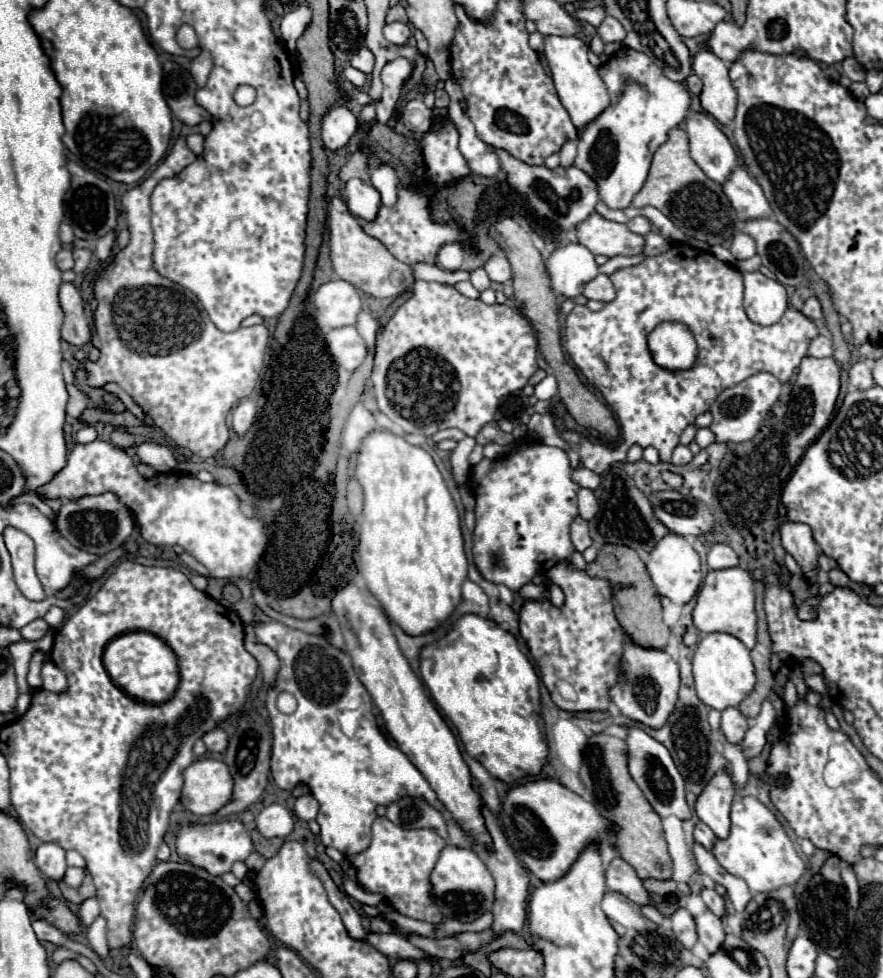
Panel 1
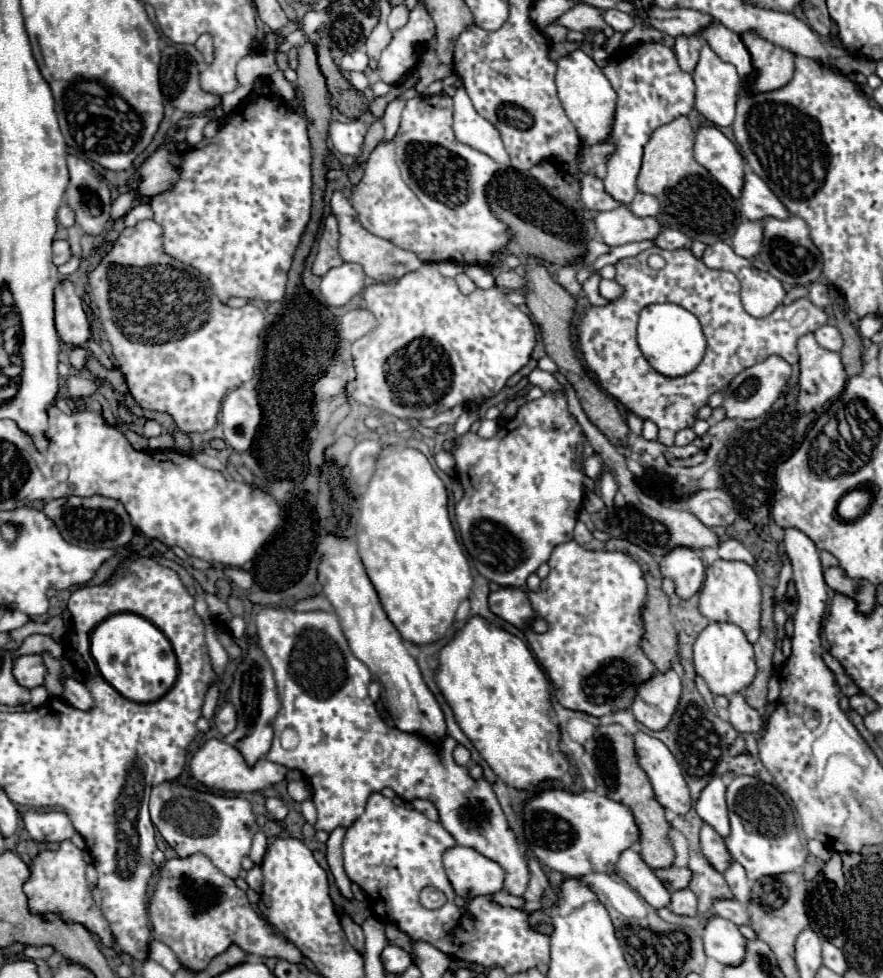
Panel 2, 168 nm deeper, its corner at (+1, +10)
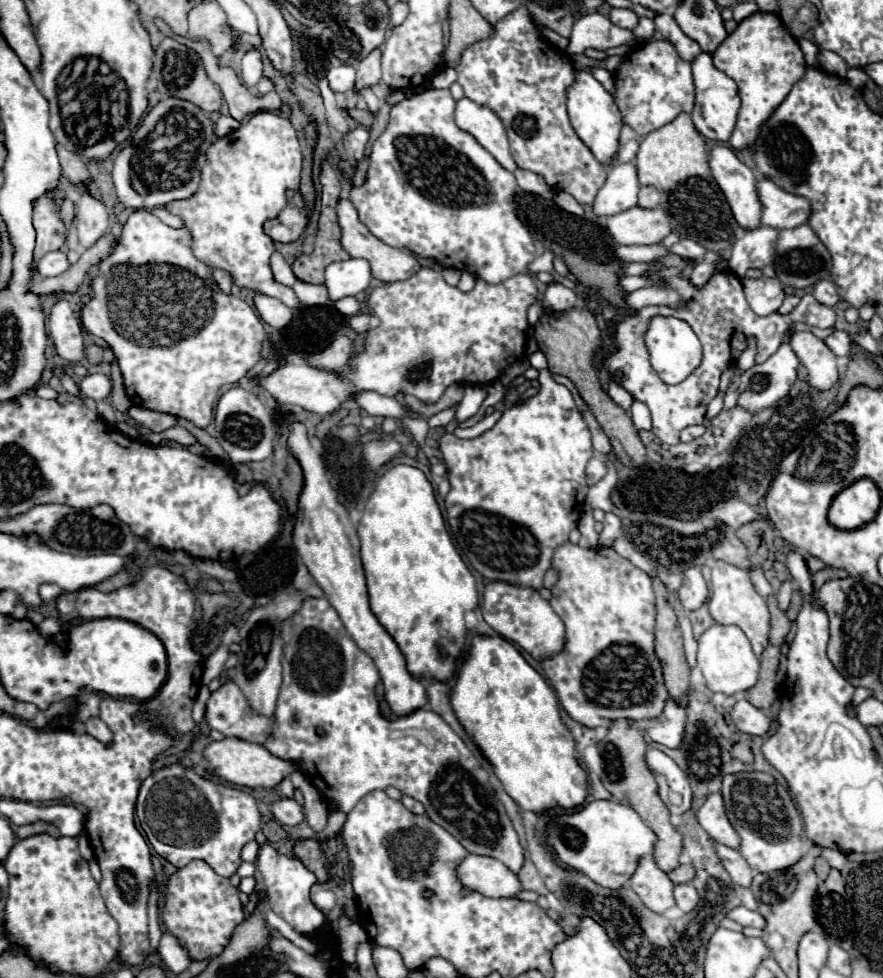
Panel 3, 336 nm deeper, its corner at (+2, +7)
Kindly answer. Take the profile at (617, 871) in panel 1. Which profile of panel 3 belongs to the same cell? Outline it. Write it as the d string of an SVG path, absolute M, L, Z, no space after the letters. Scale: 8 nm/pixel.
M649 854L639 860L637 870L629 878L629 886L643 900L643 904L657 914L665 912L675 904L673 900L675 884L669 880L669 876L663 870L657 868L657 864L653 862L653 856Z

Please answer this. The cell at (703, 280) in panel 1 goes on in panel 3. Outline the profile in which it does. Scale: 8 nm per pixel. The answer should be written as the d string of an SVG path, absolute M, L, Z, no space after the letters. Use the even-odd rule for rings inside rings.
M667 254L657 262L661 264L661 270L645 272L643 276L653 280L657 286L675 290L681 296L681 304L677 308L645 306L643 310L639 310L635 314L629 314L623 320L619 320L613 326L615 346L613 346L613 352L609 356L605 356L603 368L609 374L609 380L615 380L617 384L621 384L635 400L643 402L651 410L653 434L665 444L679 444L679 432L683 428L693 426L693 424L703 424L707 408L701 408L701 406L707 406L717 396L723 370L733 366L735 360L747 350L749 338L755 338L755 346L757 346L755 362L763 364L769 356L773 356L777 352L777 348L781 344L789 342L789 338L793 336L791 324L801 322L801 324L819 326L819 328L831 328L835 324L833 308L827 308L827 306L819 304L811 294L805 294L801 298L801 302L789 314L773 312L773 314L761 318L761 316L751 312L751 308L745 300L745 294L743 294L741 280L733 272L729 272L729 270L715 272L703 286L693 286L689 278L681 278L681 272L685 270L685 260L681 256ZM655 314L675 316L675 318L681 318L681 320L689 322L689 326L695 330L697 338L703 344L701 366L687 380L683 380L677 386L669 386L669 384L659 380L659 376L655 374L655 370L649 364L647 350L643 348L645 324Z

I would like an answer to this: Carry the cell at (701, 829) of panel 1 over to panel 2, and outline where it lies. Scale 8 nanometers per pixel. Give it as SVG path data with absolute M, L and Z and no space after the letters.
M704 825L704 827L702 827L700 845L702 845L702 853L706 855L706 859L708 859L720 873L724 873L724 869L728 869L728 865L732 863L732 859L728 857L728 849L726 849L726 845L724 845L724 839L722 839L710 825Z

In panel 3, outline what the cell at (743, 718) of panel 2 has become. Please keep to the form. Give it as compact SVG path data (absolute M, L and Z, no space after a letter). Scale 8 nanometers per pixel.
M737 700L737 704L731 708L731 720L739 732L751 736L765 736L771 728L769 712L755 708L747 700Z

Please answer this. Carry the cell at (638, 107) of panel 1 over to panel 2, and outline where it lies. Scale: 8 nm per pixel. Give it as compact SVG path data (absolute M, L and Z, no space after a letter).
M664 43L638 45L622 55L612 55L602 69L608 81L614 81L614 91L618 93L616 121L612 131L612 143L616 143L616 153L608 161L608 173L604 179L606 191L614 201L630 205L636 195L636 177L640 173L642 149L654 129L670 123L680 115L688 115L694 107L694 81L690 73L684 73L676 61L676 55Z

